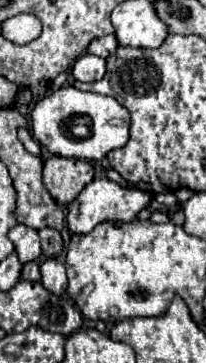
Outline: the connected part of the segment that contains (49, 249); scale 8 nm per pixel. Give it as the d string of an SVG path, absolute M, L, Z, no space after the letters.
M51 227L39 229L39 237L41 237L45 257L59 257L63 253L63 239L57 229L51 229Z

